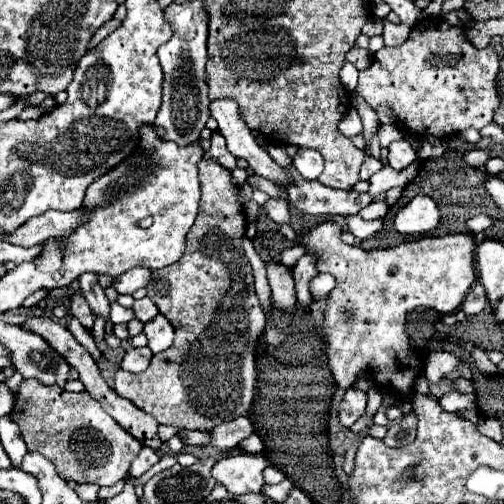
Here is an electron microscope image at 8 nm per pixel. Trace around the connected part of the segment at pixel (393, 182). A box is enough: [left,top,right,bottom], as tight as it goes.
[369,165,417,197]

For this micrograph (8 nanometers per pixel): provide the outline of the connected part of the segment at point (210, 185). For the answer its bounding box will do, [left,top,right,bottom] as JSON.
[115,159,267,431]

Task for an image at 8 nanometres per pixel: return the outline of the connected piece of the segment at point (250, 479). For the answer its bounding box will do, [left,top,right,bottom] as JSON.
[211,455,267,495]

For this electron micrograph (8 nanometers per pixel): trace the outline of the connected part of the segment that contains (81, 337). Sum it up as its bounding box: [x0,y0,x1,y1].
[67,315,101,359]

